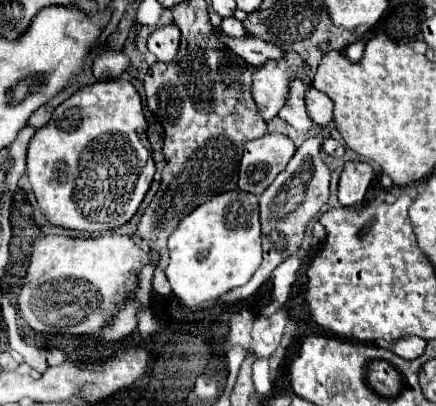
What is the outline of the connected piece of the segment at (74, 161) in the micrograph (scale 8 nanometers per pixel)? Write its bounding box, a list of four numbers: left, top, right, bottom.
[28,80,156,232]

